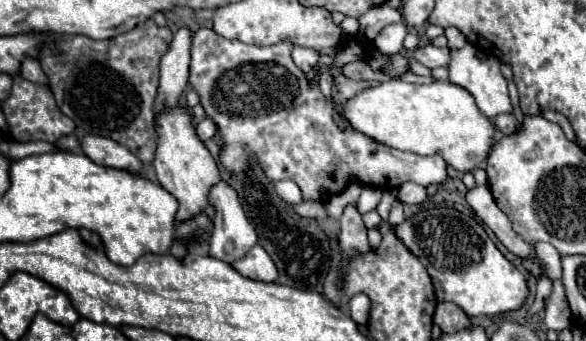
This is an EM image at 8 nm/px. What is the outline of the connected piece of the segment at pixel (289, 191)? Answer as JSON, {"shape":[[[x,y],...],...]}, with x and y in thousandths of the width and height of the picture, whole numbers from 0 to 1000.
{"shape":[[[476,528],[476,534],[462,534],[469,563],[493,598],[510,598],[514,592],[514,563],[510,563],[510,545],[497,528]]]}

